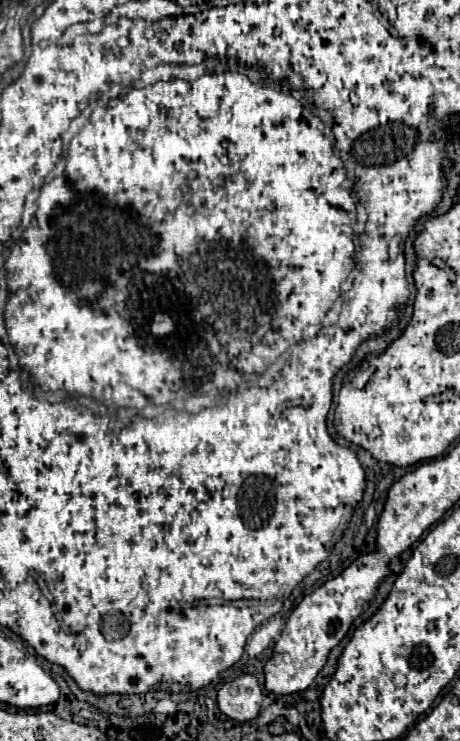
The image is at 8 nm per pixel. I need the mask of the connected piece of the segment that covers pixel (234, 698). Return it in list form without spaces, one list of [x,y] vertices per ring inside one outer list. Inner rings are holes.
[[[242,674],[226,682],[216,696],[218,708],[236,722],[248,722],[258,716],[262,704],[262,690],[252,674]]]

